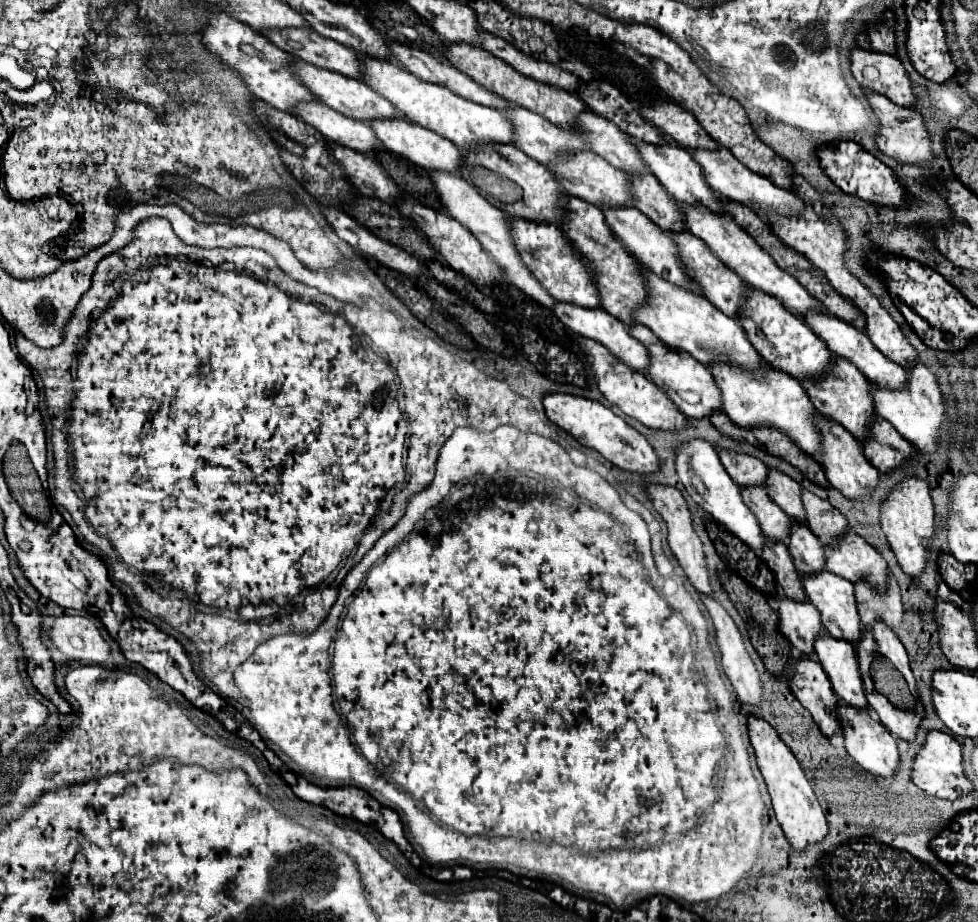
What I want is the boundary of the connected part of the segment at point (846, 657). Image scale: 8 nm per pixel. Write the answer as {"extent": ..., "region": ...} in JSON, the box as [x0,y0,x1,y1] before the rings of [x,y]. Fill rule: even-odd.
{"extent":[814,632,868,708],"region":[[[822,632],[822,636],[814,640],[814,652],[838,698],[850,706],[866,708],[868,702],[862,692],[862,678],[854,656],[854,646],[846,640],[834,640],[830,634]]]}

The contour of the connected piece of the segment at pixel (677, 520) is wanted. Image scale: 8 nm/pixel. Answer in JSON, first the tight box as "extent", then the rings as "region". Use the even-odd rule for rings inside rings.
{"extent":[644,484,712,594],"region":[[[644,484],[644,488],[646,488],[646,494],[648,494],[650,502],[654,504],[656,512],[664,518],[664,522],[668,526],[668,546],[670,546],[674,558],[686,572],[692,586],[702,594],[710,594],[712,590],[710,590],[710,582],[708,582],[708,568],[706,568],[704,552],[702,552],[702,544],[700,544],[698,534],[692,528],[692,518],[690,518],[690,512],[688,512],[688,506],[686,506],[682,494],[676,488],[662,486],[662,484]]]}

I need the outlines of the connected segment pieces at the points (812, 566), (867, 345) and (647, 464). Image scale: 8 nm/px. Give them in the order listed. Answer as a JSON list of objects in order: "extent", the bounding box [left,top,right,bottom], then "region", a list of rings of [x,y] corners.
[{"extent":[786,520,824,574],"region":[[[792,520],[792,528],[794,528],[794,532],[790,532],[790,540],[786,542],[786,546],[788,546],[788,552],[792,556],[796,570],[800,574],[814,574],[814,572],[824,570],[824,546],[822,546],[822,542],[810,532],[810,528],[806,524],[794,524],[794,520]]]},{"extent":[802,312,906,388],"region":[[[814,312],[814,316],[802,316],[802,320],[806,320],[806,324],[810,324],[810,328],[814,328],[814,332],[818,332],[818,336],[822,336],[822,340],[826,340],[826,346],[830,348],[830,352],[850,360],[870,382],[874,382],[882,388],[906,386],[906,372],[898,364],[894,364],[892,360],[882,356],[882,352],[874,348],[874,344],[868,340],[868,336],[864,332],[858,332],[852,324],[838,320],[830,312],[826,312],[826,316],[818,316],[818,312]]]},{"extent":[542,394,658,474],"region":[[[546,394],[542,404],[548,420],[552,420],[556,426],[572,434],[580,444],[600,452],[614,466],[630,472],[640,472],[640,474],[652,474],[658,470],[658,456],[654,454],[646,438],[640,432],[636,432],[632,426],[628,426],[622,418],[618,418],[610,408],[602,406],[600,402],[574,396],[574,394]]]}]

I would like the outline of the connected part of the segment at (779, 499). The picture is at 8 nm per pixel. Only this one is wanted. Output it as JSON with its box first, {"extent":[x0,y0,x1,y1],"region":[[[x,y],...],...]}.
{"extent":[766,468,806,522],"region":[[[770,468],[768,476],[766,476],[766,492],[768,492],[770,500],[776,502],[790,518],[804,522],[806,514],[804,514],[804,506],[802,506],[802,498],[800,498],[802,488],[798,482],[794,482],[784,472]]]}

